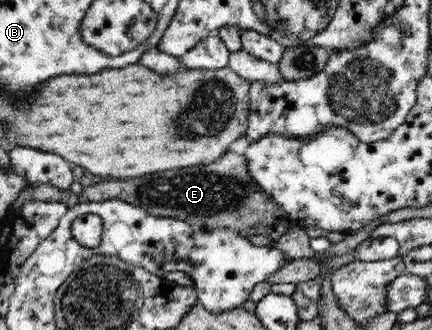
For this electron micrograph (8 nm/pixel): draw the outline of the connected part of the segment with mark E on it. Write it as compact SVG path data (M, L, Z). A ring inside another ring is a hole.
M231 151L224 152L207 165L124 180L99 180L97 184L86 187L79 196L82 203L122 200L148 212L152 217L184 220L196 232L232 230L246 238L268 236L270 240L267 246L275 246L280 237L290 232L292 226L299 225L288 217L276 199L260 189L249 173L248 159Z

